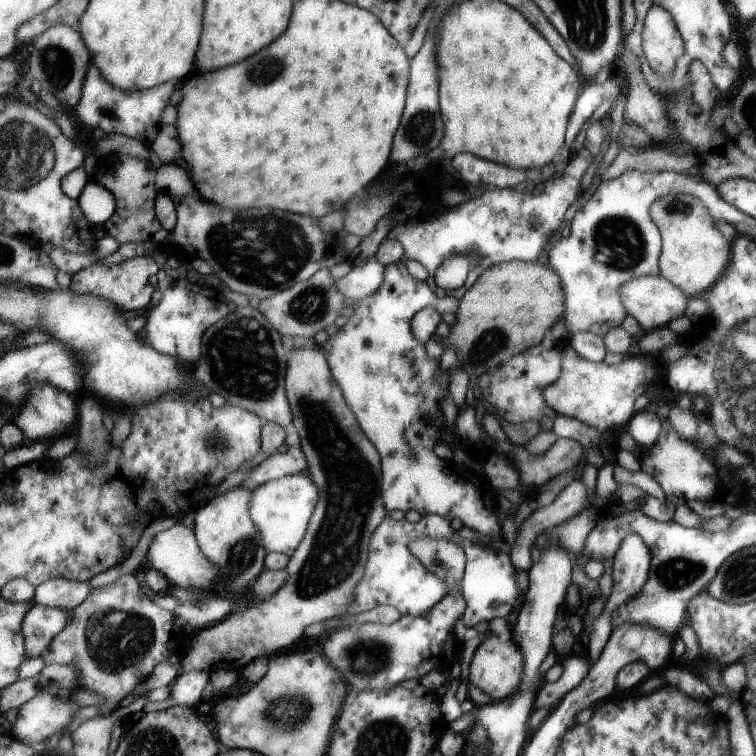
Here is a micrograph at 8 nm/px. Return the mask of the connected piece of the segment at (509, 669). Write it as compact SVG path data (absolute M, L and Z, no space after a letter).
M497 634L486 635L477 647L469 666L467 682L485 692L492 701L502 701L511 697L519 688L525 674L525 656L514 640L502 640Z

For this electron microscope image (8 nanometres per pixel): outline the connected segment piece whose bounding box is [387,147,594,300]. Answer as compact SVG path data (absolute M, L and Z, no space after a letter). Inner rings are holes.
M583 147L580 151L572 152L560 176L536 184L532 192L517 192L514 188L483 190L481 196L446 209L445 213L440 212L429 221L420 222L415 217L394 224L387 238L401 242L407 260L418 260L427 268L429 273L425 281L439 297L454 295L460 300L493 265L513 260L537 260L540 246L544 246L548 238L556 238L562 231L564 214L568 214L566 210L573 208L572 205L578 200L582 191L580 181L593 160L588 149ZM464 251L474 251L480 257L480 262L469 272L464 286L452 291L439 287L435 272L440 263L446 256Z

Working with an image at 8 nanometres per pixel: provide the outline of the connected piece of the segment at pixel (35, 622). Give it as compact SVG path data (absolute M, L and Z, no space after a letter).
M36 603L21 624L26 658L40 656L66 623L69 623L69 611Z

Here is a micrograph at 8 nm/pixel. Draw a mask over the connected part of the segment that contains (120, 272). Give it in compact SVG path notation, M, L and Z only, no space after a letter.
M150 254L134 257L114 266L106 266L102 263L86 266L80 272L71 276L70 290L79 295L94 294L96 297L104 297L112 301L122 312L140 310L149 306L150 296L154 294L154 286L148 282L150 276L158 272L158 264L150 258Z

